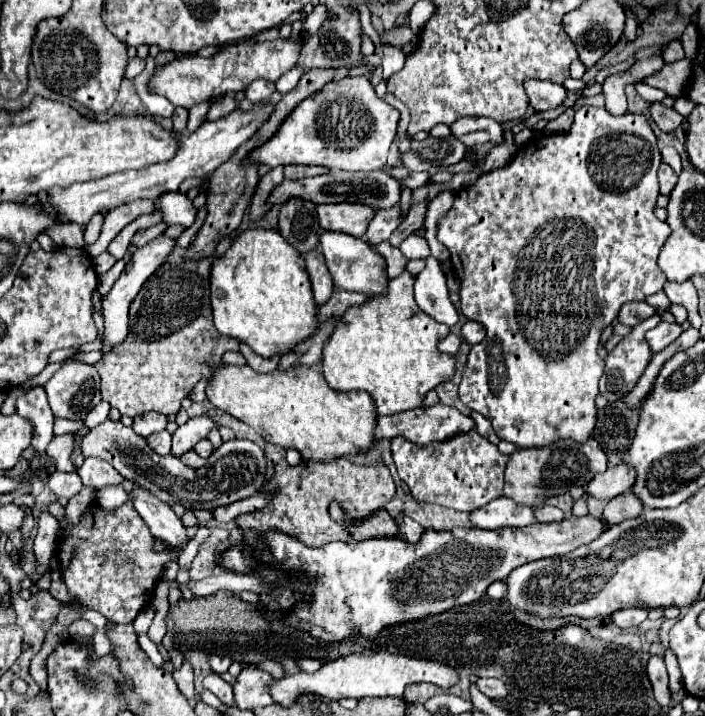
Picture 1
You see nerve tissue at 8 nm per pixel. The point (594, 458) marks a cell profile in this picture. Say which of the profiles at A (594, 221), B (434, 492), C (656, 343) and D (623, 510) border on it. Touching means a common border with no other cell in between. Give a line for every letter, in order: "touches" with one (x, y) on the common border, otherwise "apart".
A: touches (555, 441)
B: touches (504, 477)
C: apart
D: apart

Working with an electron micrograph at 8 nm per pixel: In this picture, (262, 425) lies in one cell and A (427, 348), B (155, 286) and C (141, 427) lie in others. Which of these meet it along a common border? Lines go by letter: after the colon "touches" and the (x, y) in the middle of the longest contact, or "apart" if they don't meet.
A: touches (351, 390)
B: touches (211, 370)
C: apart

